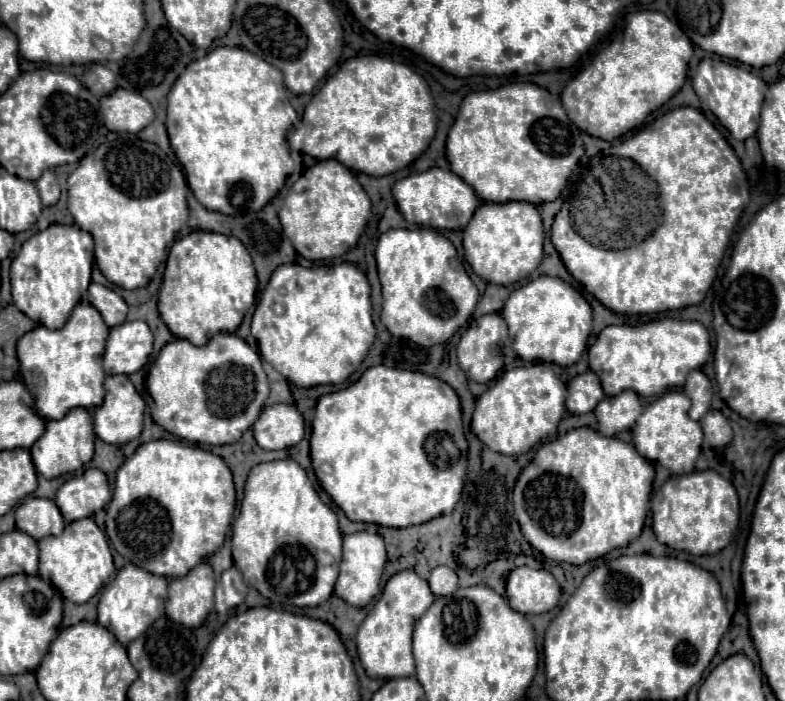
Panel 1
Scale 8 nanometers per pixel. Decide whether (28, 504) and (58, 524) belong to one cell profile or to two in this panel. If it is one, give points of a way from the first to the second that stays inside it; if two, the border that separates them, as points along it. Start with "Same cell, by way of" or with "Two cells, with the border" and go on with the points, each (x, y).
Same cell, by way of (54, 513)

